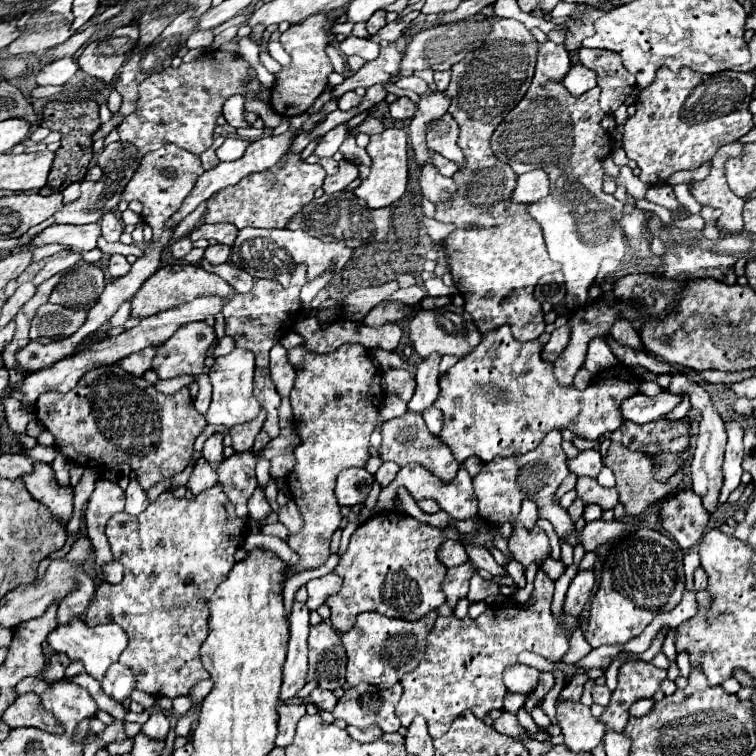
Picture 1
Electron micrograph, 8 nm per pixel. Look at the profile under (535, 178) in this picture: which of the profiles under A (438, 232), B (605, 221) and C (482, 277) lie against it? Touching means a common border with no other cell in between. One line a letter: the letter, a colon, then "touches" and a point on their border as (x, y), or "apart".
A: apart
B: touches (548, 177)
C: touches (513, 191)

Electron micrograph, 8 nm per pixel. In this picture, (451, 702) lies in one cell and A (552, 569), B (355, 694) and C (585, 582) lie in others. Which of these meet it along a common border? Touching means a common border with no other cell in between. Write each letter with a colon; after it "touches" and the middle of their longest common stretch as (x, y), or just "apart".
A: touches (547, 575)
B: touches (397, 703)
C: touches (570, 615)

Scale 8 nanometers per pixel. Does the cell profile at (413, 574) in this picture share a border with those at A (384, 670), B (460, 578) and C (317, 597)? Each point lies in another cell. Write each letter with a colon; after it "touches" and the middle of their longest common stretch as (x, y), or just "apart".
A: touches (387, 616)
B: touches (442, 586)
C: touches (340, 586)

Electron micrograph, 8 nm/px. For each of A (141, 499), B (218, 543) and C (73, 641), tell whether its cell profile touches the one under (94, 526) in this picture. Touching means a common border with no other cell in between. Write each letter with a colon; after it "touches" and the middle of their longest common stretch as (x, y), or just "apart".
A: touches (124, 500)
B: touches (106, 536)
C: apart

